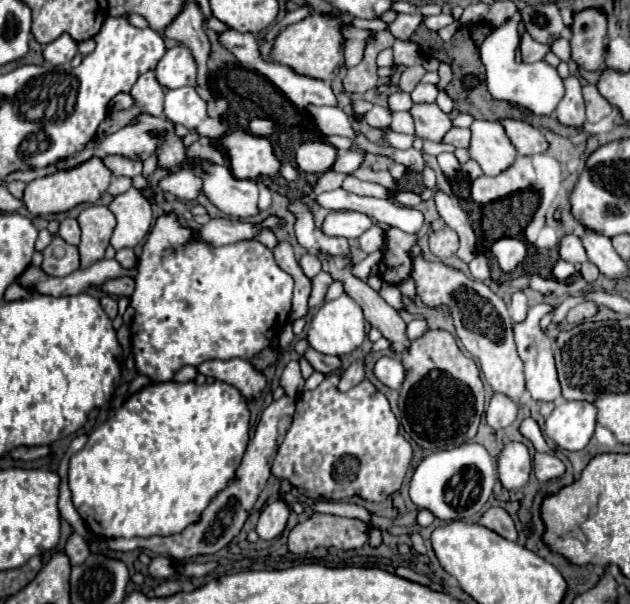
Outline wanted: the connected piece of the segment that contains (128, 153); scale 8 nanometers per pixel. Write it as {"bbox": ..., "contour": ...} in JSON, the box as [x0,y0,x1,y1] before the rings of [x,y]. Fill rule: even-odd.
{"bbox":[96,115,186,173],"contour":[[[140,115],[140,117],[136,117],[136,123],[130,123],[124,129],[100,139],[96,145],[96,157],[100,157],[100,159],[104,159],[108,155],[146,159],[152,153],[158,155],[158,165],[168,167],[172,173],[176,173],[180,169],[180,163],[184,161],[186,147],[182,145],[182,139],[174,133],[174,123],[168,123],[168,119],[164,119],[164,117]]]}

